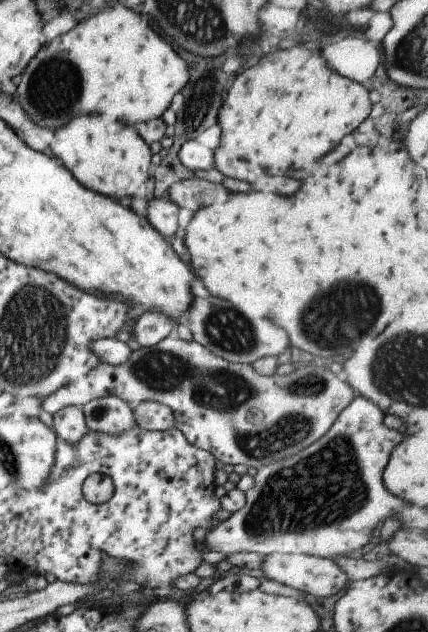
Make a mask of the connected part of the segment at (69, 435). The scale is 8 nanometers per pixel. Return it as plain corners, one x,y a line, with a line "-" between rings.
77,405
61,407
52,414
53,432
65,442
75,444
81,435
88,430
84,414

